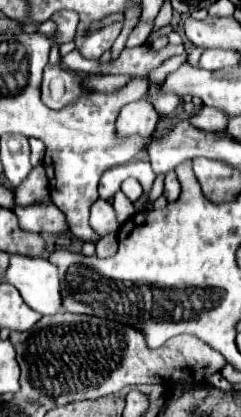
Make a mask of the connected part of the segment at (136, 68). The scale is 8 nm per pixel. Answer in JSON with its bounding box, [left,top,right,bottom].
[101,44,183,76]

